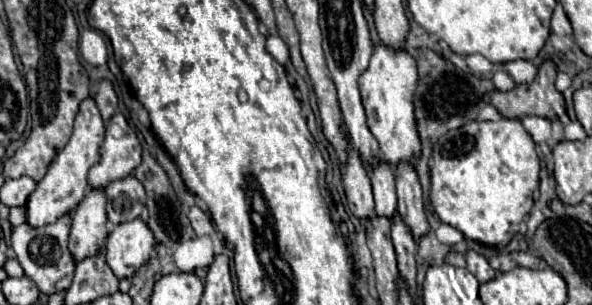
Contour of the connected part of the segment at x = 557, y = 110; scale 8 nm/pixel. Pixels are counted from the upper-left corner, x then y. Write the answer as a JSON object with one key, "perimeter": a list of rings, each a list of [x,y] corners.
{"perimeter":[[[547,60],[539,67],[538,74],[531,84],[519,84],[513,90],[507,90],[507,92],[501,92],[501,90],[487,92],[485,100],[489,104],[493,104],[501,112],[501,116],[505,116],[505,118],[525,118],[525,116],[533,114],[533,116],[548,118],[549,120],[557,118],[562,122],[568,123],[569,116],[566,112],[565,100],[554,86],[556,75],[555,64]]]}

